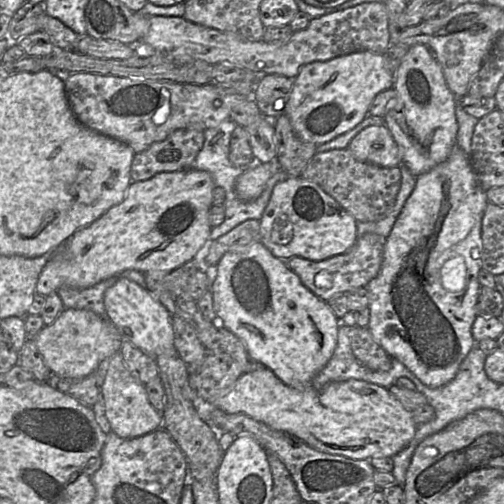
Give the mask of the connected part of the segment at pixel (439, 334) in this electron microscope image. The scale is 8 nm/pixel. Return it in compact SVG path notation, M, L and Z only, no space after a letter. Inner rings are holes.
M456 143L448 158L432 168L430 171L417 177L416 186L408 198L392 231L386 238L381 268L367 285L369 291L370 319L367 326L374 340L389 354L406 366L425 386L438 388L449 383L457 374L460 364L465 359L476 342L472 336L472 325L478 315L477 303L480 284L479 272L482 268L482 218L489 201L485 191L475 174L470 157Z

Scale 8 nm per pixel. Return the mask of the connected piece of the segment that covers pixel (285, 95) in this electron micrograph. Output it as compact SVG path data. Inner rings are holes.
M278 74L265 75L262 78L253 93L253 100L264 117L275 120L284 113L293 88L293 80Z

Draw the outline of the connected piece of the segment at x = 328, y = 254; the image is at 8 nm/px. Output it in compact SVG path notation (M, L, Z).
M286 177L274 186L260 226L260 242L284 261L295 256L322 261L347 252L358 239L353 216L318 184L302 177Z

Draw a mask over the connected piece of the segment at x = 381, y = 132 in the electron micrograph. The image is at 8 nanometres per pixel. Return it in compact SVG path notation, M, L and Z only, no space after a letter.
M385 124L363 129L347 149L356 159L379 167L391 168L402 164L399 147Z

